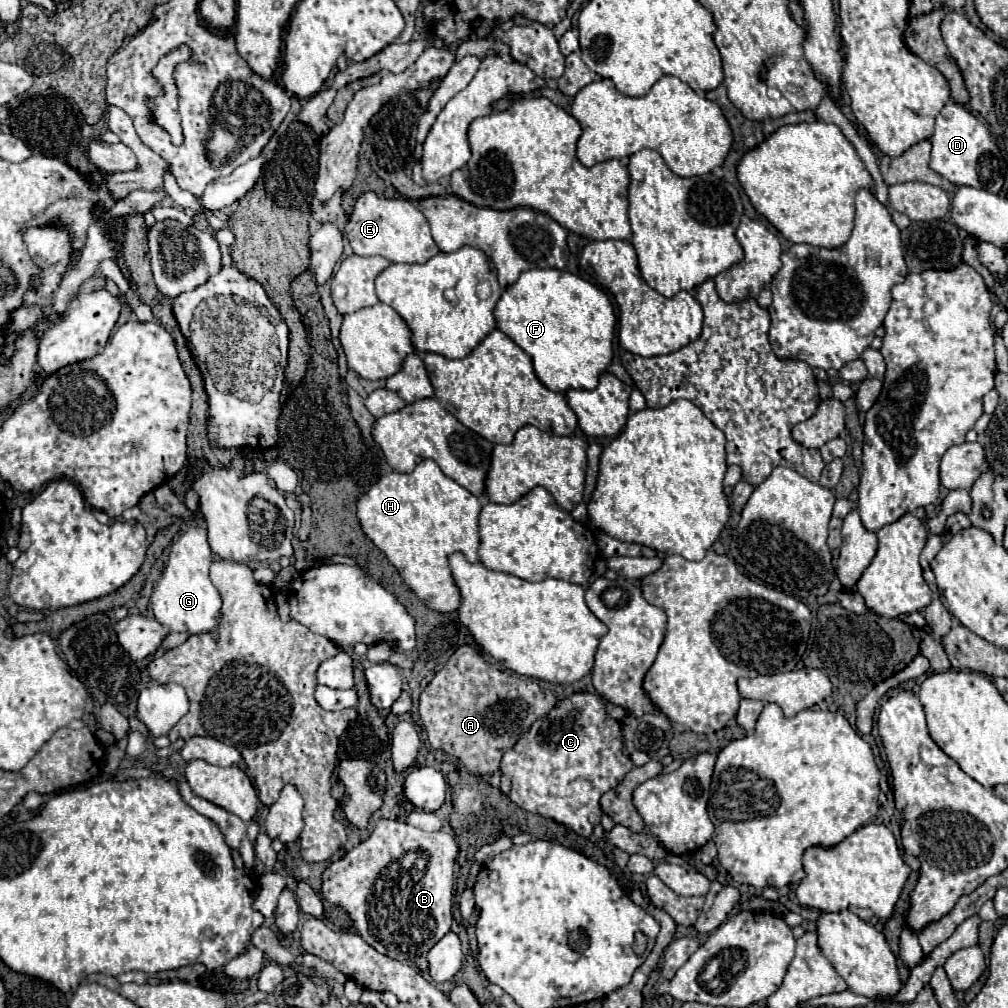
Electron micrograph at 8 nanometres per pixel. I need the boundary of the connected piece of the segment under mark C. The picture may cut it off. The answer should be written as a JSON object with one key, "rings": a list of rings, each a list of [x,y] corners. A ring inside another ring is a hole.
{"rings":[[[577,692],[561,700],[549,714],[537,718],[529,732],[521,736],[521,740],[517,740],[517,744],[501,758],[501,772],[511,772],[513,786],[509,798],[519,808],[565,824],[567,828],[585,838],[591,836],[593,828],[601,822],[603,812],[599,806],[599,798],[609,788],[615,788],[631,768],[631,758],[623,754],[621,724],[607,714],[603,696],[589,692]]]}

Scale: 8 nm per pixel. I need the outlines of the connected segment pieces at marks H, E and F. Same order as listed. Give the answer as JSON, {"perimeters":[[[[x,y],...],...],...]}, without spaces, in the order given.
{"perimeters":[[[[429,458],[421,460],[409,474],[381,476],[357,500],[357,518],[365,536],[387,556],[417,598],[437,612],[453,612],[461,600],[447,556],[463,552],[467,562],[479,562],[479,512],[479,498],[447,478]]],[[[363,192],[355,204],[353,212],[345,224],[345,236],[359,256],[383,256],[391,262],[405,262],[405,264],[423,264],[431,256],[439,252],[433,242],[427,218],[417,210],[413,200],[407,198],[377,198],[375,192]]],[[[535,268],[525,270],[519,280],[505,288],[499,302],[495,304],[495,322],[501,332],[505,332],[515,344],[519,344],[533,360],[537,378],[553,392],[567,392],[569,388],[593,390],[599,384],[601,372],[607,370],[613,358],[613,332],[615,332],[615,314],[607,294],[595,284],[555,268]]]]}

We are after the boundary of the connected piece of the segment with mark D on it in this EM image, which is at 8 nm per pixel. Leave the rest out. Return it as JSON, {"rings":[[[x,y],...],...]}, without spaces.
{"rings":[[[957,102],[945,104],[945,108],[939,112],[935,122],[935,132],[931,136],[933,150],[931,150],[931,162],[929,166],[953,182],[955,186],[973,186],[983,188],[987,192],[997,194],[1005,182],[1007,172],[1007,160],[1001,154],[999,146],[995,144],[991,132],[985,124],[981,124],[969,110],[965,110]]]}

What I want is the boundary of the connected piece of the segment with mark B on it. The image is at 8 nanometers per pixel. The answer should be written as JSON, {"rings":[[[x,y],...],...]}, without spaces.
{"rings":[[[381,818],[367,840],[359,842],[359,844],[357,844],[353,850],[349,850],[343,858],[331,862],[331,864],[325,868],[325,872],[323,872],[323,884],[321,884],[321,894],[323,894],[323,898],[325,898],[329,904],[335,904],[335,906],[343,908],[343,910],[351,916],[351,920],[353,920],[353,924],[355,924],[359,936],[361,936],[369,946],[373,946],[377,952],[381,952],[381,954],[385,954],[385,956],[389,956],[389,958],[395,958],[395,960],[399,960],[399,962],[409,964],[409,962],[413,962],[417,956],[427,954],[427,952],[451,930],[451,922],[453,922],[453,914],[451,914],[451,908],[453,908],[453,884],[455,884],[453,878],[455,878],[455,858],[457,858],[457,854],[459,854],[459,848],[457,848],[455,838],[453,838],[451,834],[445,834],[443,830],[439,830],[439,832],[425,832],[425,830],[421,830],[421,828],[415,828],[415,826],[405,824],[405,822],[399,822],[399,820]]]}

